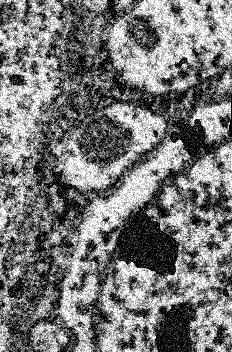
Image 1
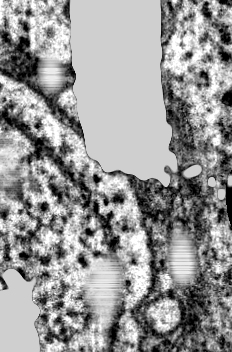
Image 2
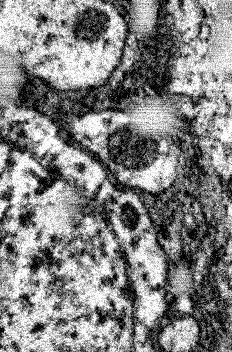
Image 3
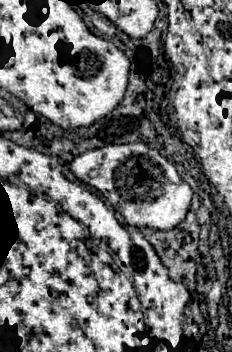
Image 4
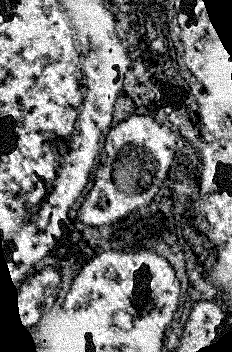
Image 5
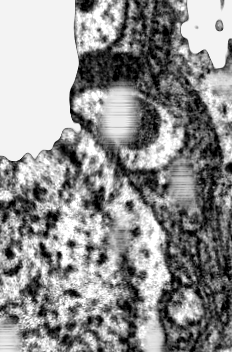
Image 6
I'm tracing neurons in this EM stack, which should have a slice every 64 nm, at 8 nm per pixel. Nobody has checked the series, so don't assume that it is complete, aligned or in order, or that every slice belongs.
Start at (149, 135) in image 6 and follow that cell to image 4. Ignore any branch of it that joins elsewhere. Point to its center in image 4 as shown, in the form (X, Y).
(149, 189)

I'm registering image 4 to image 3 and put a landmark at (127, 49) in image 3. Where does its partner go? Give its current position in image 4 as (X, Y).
(128, 84)

